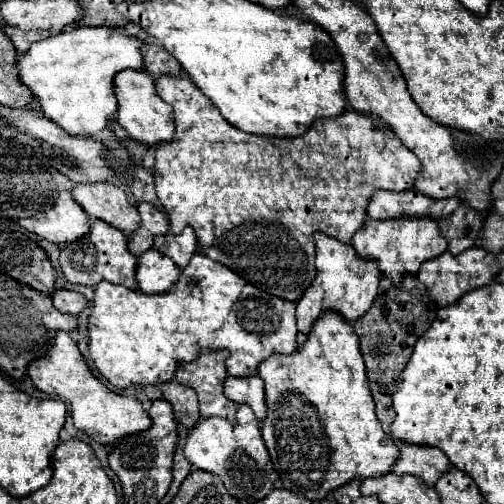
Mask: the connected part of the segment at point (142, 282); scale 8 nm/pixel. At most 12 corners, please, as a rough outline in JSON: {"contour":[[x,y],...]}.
{"contour":[[151,248],[139,256],[135,276],[141,292],[173,288],[181,268]]}

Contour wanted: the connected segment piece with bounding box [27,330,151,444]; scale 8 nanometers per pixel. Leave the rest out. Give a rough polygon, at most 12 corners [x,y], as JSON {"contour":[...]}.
{"contour":[[57,332],[27,366],[33,384],[73,406],[75,428],[115,444],[151,418],[137,398],[91,374]]}

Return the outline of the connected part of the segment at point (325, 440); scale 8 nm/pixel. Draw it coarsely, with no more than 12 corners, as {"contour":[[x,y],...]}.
{"contour":[[325,310],[271,354],[261,434],[287,490],[383,476],[359,338]]}

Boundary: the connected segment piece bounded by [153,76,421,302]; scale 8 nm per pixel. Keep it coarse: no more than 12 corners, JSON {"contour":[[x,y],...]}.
{"contour":[[155,80],[173,234],[283,300],[421,162],[377,116],[251,136]]}

